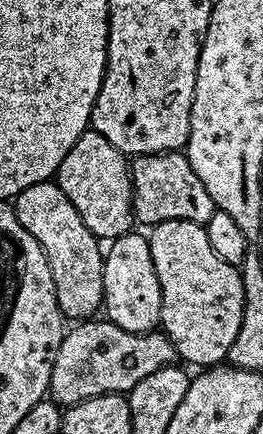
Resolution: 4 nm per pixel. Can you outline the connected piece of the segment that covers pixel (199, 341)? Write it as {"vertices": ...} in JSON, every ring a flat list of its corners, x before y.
{"vertices":[[168,222,154,225,150,233,153,266,157,270,157,282,161,282,162,331,171,340,176,357,180,361,199,366,215,366,227,360,227,351,233,346,235,336,241,330,243,317,243,282,237,278,236,265,227,264,217,250,209,246,209,234,204,225,186,222]]}

